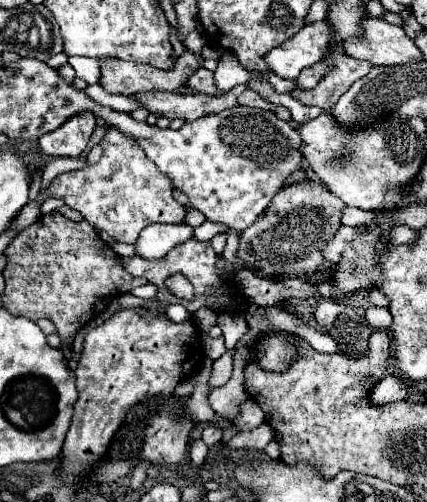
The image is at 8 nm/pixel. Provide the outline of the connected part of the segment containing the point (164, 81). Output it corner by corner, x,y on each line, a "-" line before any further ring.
184,50
184,54
176,60
174,68
170,68
170,70
160,70
152,68
152,66
144,66
144,64
134,64
134,62
120,62
120,60
112,60
112,58
100,60
100,68
102,68
100,84
108,94
138,94
138,92
153,90
178,92
180,88
186,86
186,80
190,78
190,74
194,74
198,70
198,60
192,52

